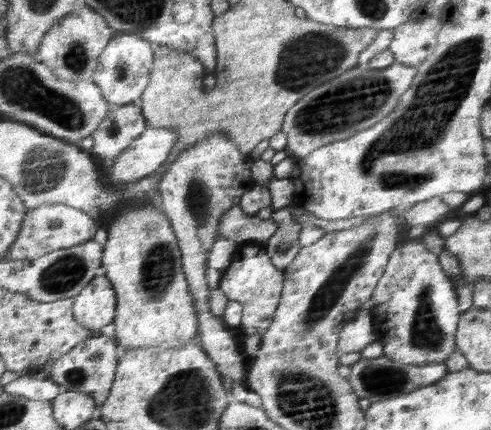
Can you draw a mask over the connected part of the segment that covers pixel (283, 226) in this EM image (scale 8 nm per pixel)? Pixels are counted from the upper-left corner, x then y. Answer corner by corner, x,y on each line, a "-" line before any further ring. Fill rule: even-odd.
289,206
272,212
270,219
277,222
278,228
265,243
268,246
266,254
272,258
272,264
276,268
286,268
302,248
298,238
303,225
290,215

